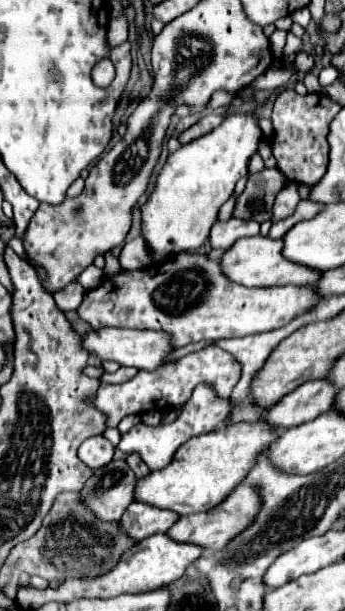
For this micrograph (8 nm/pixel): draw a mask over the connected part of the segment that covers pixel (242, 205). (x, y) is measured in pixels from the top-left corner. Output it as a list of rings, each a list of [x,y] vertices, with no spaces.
[[[264,168],[258,174],[250,174],[244,192],[236,198],[232,216],[256,222],[270,220],[274,198],[286,182],[286,176],[278,168]]]

